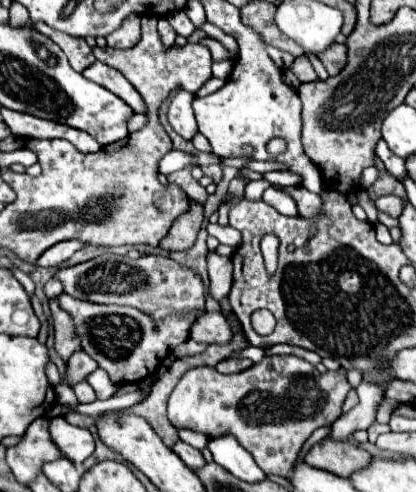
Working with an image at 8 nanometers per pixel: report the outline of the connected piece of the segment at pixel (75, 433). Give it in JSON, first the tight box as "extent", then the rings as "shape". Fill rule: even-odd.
{"extent":[48,418,94,466],"shape":[[[52,418],[48,426],[52,442],[62,448],[64,456],[68,456],[70,462],[80,466],[94,452],[94,438],[90,430],[72,426],[64,418]]]}

